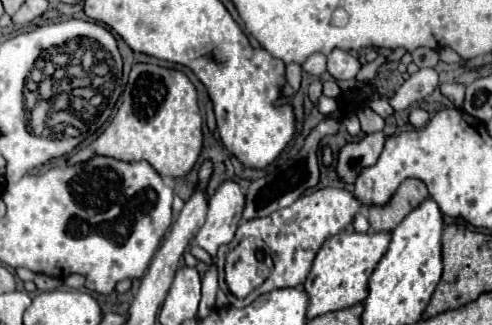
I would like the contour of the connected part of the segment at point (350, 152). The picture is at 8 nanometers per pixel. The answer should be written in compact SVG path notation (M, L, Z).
M375 132L367 134L359 142L349 142L347 146L343 146L335 168L339 180L343 184L355 184L361 170L377 162L383 150L383 142L385 142L385 132Z

